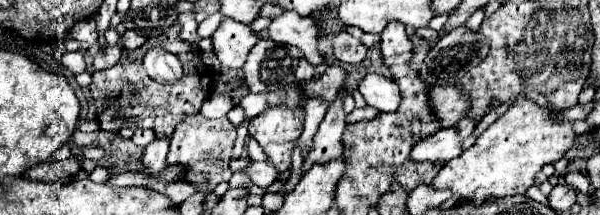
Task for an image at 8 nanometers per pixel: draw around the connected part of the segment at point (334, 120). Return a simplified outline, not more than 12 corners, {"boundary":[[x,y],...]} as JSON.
{"boundary":[[347,87],[329,103],[315,135],[315,145],[303,163],[343,157],[345,131],[343,97]]}

